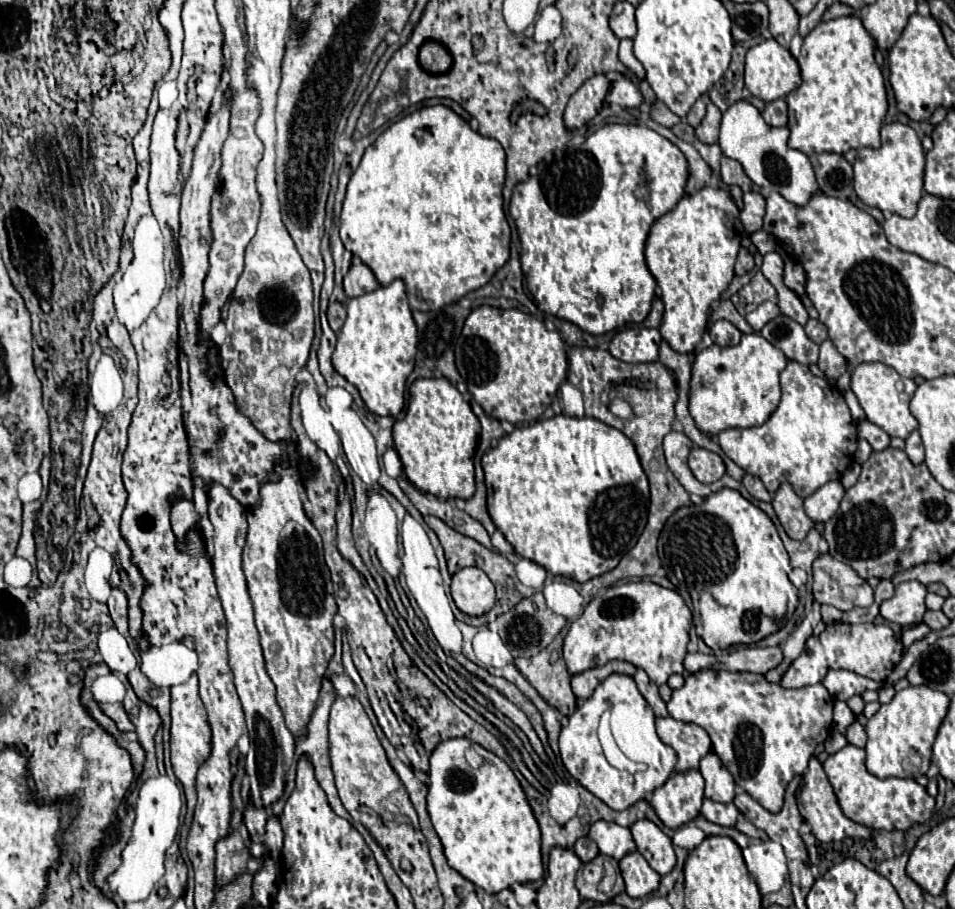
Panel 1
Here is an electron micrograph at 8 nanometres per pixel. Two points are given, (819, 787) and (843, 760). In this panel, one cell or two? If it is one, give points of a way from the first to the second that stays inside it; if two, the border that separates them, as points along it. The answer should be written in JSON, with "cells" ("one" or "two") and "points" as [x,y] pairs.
{"cells":"two","points":[[822,764],[825,774],[827,774],[827,778],[833,787],[833,792],[837,797],[841,812],[849,820],[867,826],[873,832]]}

